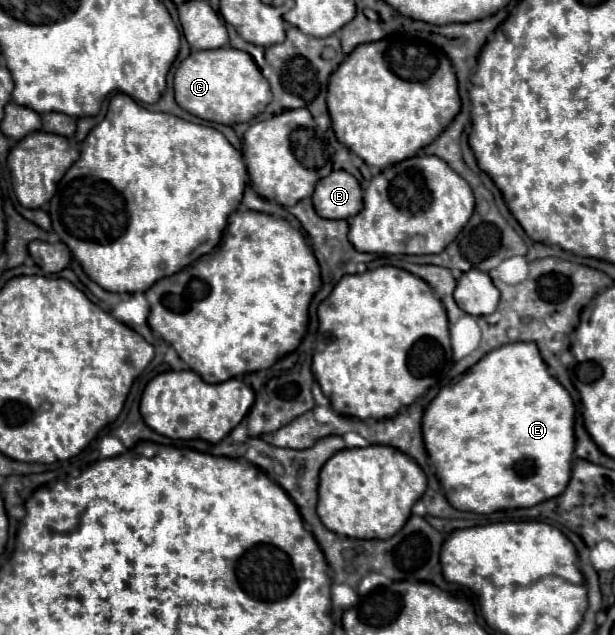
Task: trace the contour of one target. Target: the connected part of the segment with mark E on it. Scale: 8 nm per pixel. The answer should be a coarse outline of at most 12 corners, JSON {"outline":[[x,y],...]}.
{"outline":[[535,343],[439,391],[423,439],[449,503],[559,497],[575,407]]}

